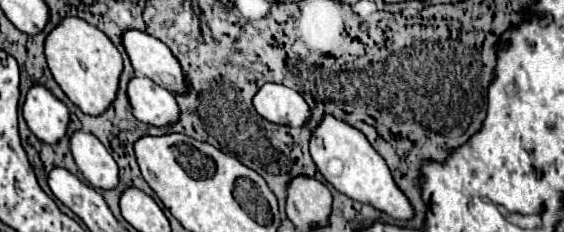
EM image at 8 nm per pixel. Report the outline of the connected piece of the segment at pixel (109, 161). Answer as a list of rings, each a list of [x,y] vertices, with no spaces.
[[[76,132],[70,140],[72,156],[90,186],[112,190],[118,186],[118,164],[104,144],[88,132]]]

